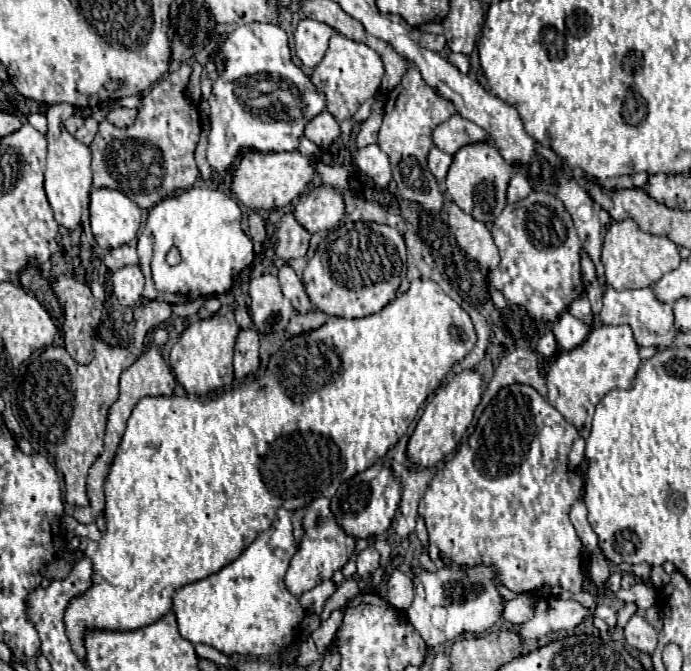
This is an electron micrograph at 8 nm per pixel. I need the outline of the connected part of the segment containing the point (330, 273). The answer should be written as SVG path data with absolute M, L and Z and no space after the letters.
M346 220L336 230L332 230L326 236L326 240L320 242L312 260L304 268L302 284L308 292L310 302L316 306L316 310L326 312L328 316L364 318L364 316L380 312L386 304L390 304L396 298L396 290L400 286L400 274L402 274L404 264L406 264L406 246L398 230L384 226L384 224L376 224L376 222Z

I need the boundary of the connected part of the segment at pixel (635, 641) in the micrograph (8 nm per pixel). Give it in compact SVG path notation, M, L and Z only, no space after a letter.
M634 614L626 628L624 628L624 638L632 648L638 648L642 654L652 654L656 650L656 630L646 622L644 616Z

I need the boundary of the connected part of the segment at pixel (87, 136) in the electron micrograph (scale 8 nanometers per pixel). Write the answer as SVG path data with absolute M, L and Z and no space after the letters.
M86 118L86 124L74 132L74 138L80 140L82 144L90 144L94 140L96 132L98 132L98 122L94 118Z

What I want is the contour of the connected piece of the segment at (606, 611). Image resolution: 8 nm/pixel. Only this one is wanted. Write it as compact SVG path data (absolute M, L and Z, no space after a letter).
M598 605L594 610L594 616L603 619L610 628L614 628L616 626L616 613L608 606Z

